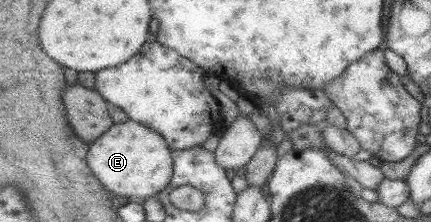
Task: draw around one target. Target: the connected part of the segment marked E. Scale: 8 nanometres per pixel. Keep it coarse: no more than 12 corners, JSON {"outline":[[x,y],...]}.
{"outline":[[128,120],[88,146],[107,192],[145,199],[172,178],[171,149]]}

